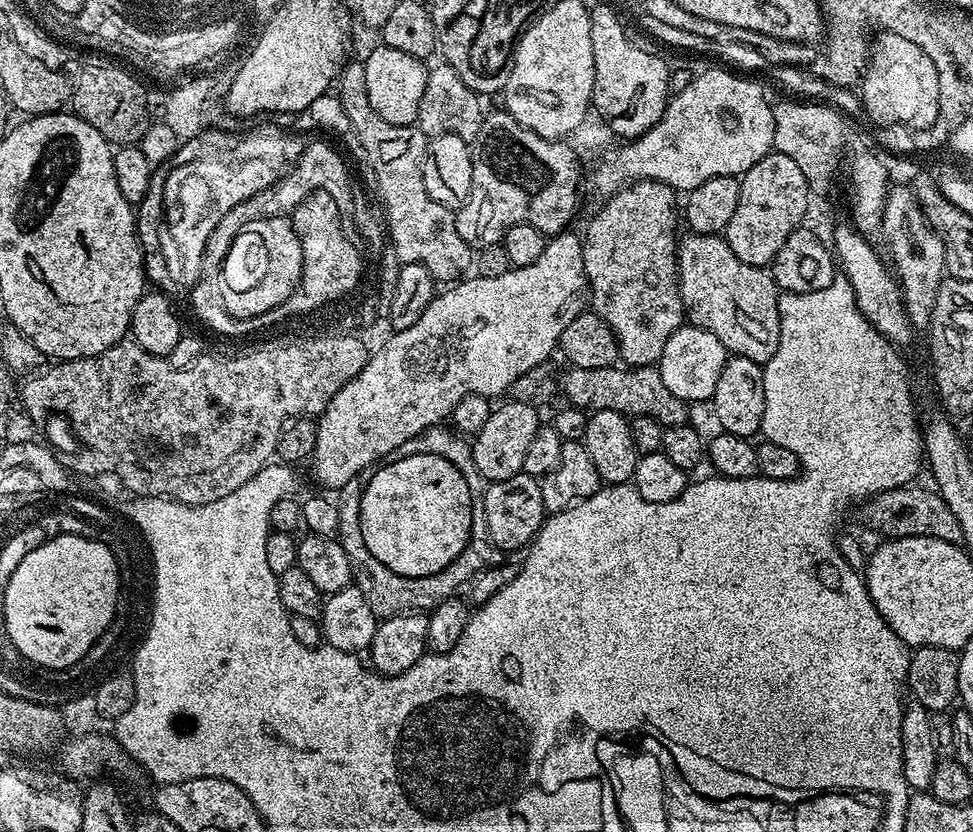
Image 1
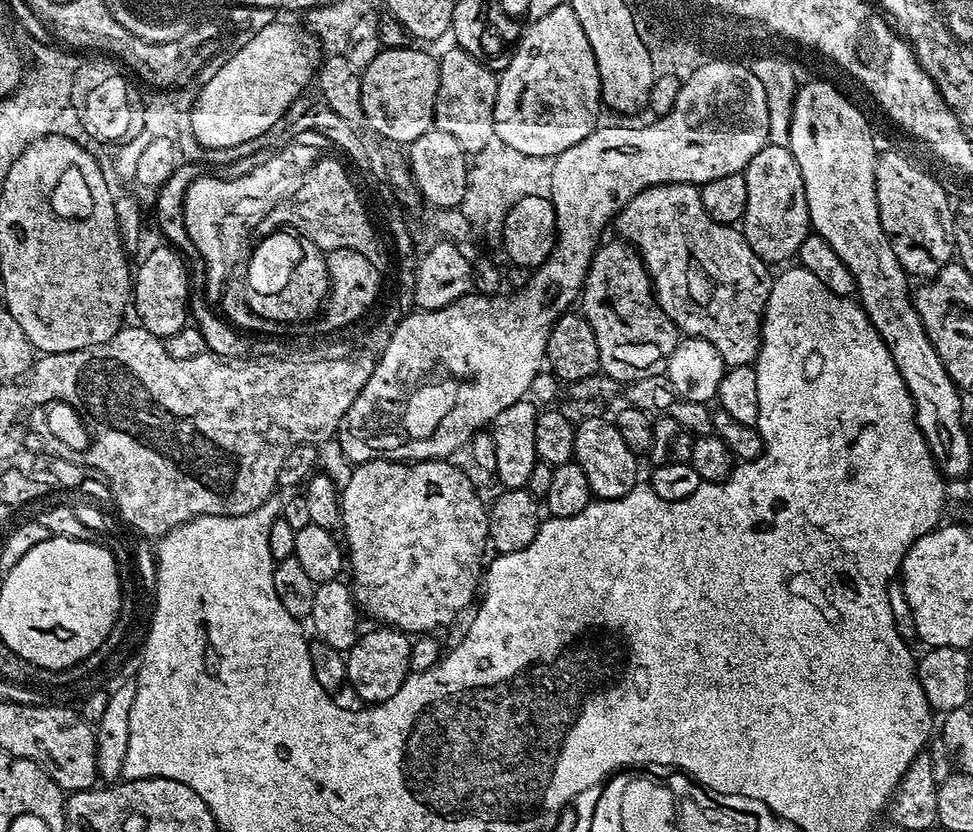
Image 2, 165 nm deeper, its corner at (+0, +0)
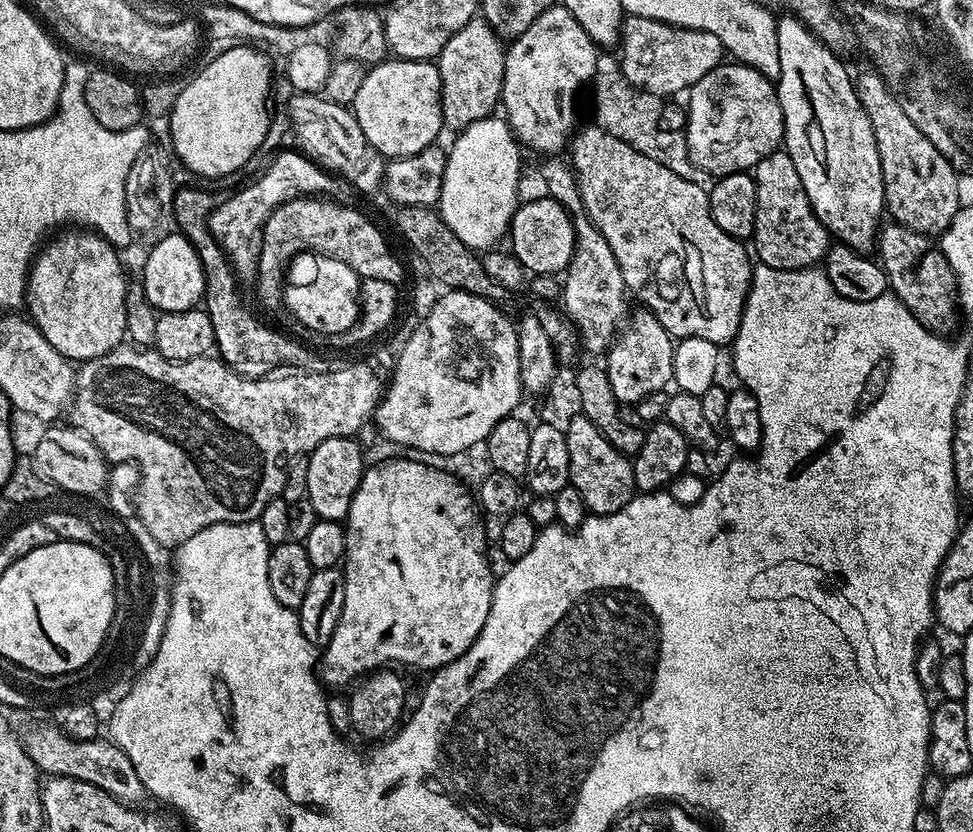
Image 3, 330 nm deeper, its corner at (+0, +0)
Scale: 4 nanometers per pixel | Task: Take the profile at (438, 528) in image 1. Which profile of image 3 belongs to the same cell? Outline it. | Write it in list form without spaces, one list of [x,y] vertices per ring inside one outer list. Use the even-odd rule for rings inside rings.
[[[387,458],[377,464],[369,464],[365,467],[364,477],[361,478],[358,490],[350,502],[350,510],[344,524],[346,550],[342,561],[342,571],[346,586],[346,602],[342,602],[342,618],[338,618],[338,626],[334,626],[334,638],[330,638],[330,642],[322,649],[322,655],[318,660],[319,679],[329,689],[331,689],[330,687],[332,690],[344,690],[340,689],[344,687],[347,689],[349,685],[367,676],[369,672],[383,669],[385,666],[405,664],[408,668],[429,668],[429,670],[444,668],[462,654],[466,654],[466,650],[470,650],[470,646],[478,638],[482,626],[486,626],[486,614],[490,614],[490,602],[494,587],[494,577],[491,574],[490,562],[487,560],[490,541],[484,535],[485,521],[482,519],[477,497],[473,493],[471,496],[470,493],[472,492],[469,486],[459,478],[430,466],[423,459],[393,460],[393,458]]]

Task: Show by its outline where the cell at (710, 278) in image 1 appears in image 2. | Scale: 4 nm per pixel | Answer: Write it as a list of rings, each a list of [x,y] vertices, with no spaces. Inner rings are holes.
[[[659,184],[653,188],[642,190],[642,194],[635,196],[635,198],[620,211],[619,216],[617,216],[614,221],[614,228],[617,228],[617,230],[621,232],[617,233],[619,233],[627,243],[631,244],[644,260],[648,277],[652,279],[652,291],[656,294],[656,301],[660,303],[661,310],[674,321],[677,329],[679,329],[685,337],[710,342],[710,346],[714,346],[714,350],[718,350],[718,354],[722,354],[722,358],[728,368],[746,366],[747,364],[755,365],[756,355],[760,352],[760,341],[764,327],[764,307],[768,301],[768,290],[770,287],[770,275],[768,276],[768,272],[770,272],[770,268],[769,265],[758,258],[758,254],[754,254],[754,250],[750,250],[744,233],[739,227],[731,224],[723,224],[722,222],[714,222],[714,218],[710,218],[710,214],[706,214],[706,210],[702,206],[700,189],[697,185]]]

